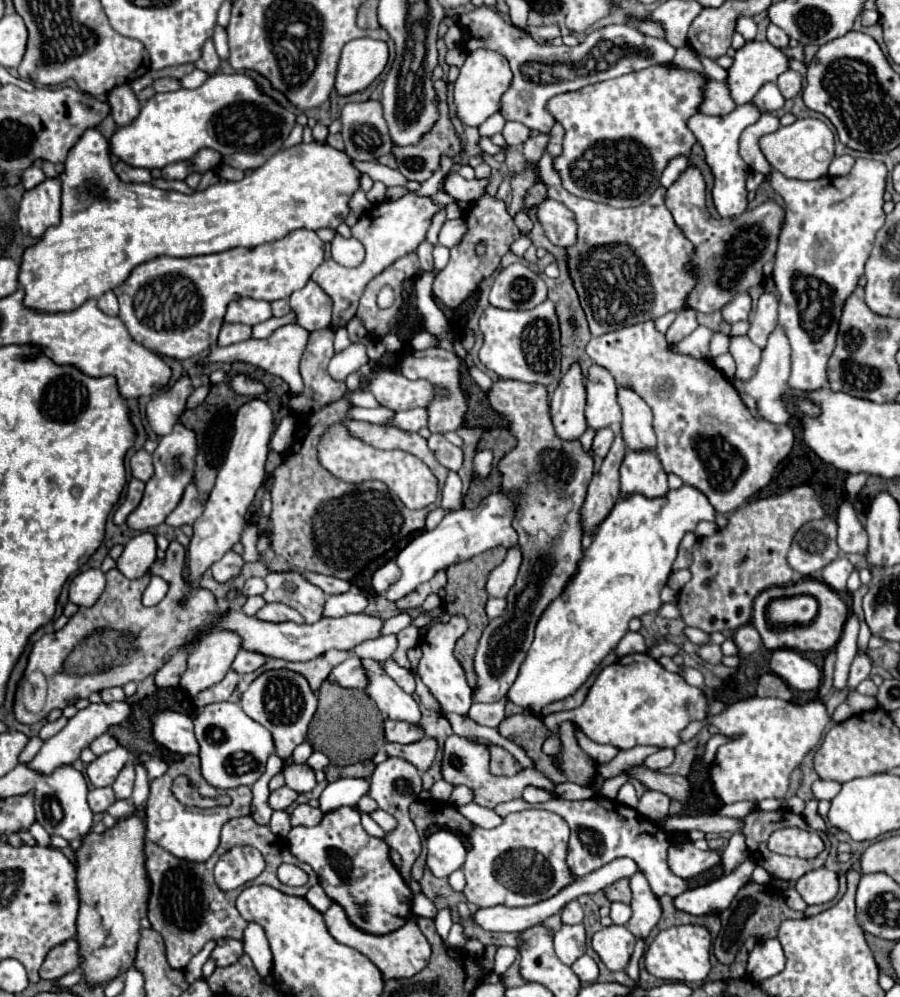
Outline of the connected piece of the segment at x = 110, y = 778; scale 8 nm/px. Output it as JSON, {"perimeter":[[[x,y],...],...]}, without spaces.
{"perimeter":[[[115,747],[115,751],[103,753],[99,755],[93,763],[89,763],[87,767],[87,779],[95,785],[95,787],[107,787],[113,785],[113,781],[117,779],[119,771],[127,765],[131,753],[125,747]]]}

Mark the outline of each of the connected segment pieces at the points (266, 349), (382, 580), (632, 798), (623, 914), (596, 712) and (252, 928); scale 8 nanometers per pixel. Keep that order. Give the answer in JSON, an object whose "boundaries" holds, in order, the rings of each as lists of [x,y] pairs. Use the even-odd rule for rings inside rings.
{"boundaries":[[[[293,323],[293,325],[279,327],[267,339],[249,339],[249,341],[235,343],[235,345],[229,345],[229,347],[213,347],[207,361],[221,361],[221,363],[245,361],[245,363],[257,365],[257,367],[265,369],[267,373],[281,377],[285,383],[289,383],[291,393],[299,395],[303,391],[303,381],[301,381],[301,375],[299,375],[299,361],[301,361],[303,349],[307,345],[307,339],[309,339],[309,331],[303,331],[303,327]]],[[[389,561],[389,563],[385,563],[383,567],[379,567],[375,571],[375,575],[373,575],[373,589],[377,593],[385,593],[393,583],[399,581],[399,577],[401,577],[401,571],[399,571],[397,563]]],[[[630,782],[625,783],[619,790],[617,794],[617,801],[627,805],[627,807],[633,807],[636,809],[639,798],[637,797],[636,790],[633,789],[633,785]]],[[[611,903],[611,915],[615,925],[625,925],[631,919],[631,907],[625,903]]],[[[633,653],[617,659],[597,675],[579,709],[551,713],[543,717],[543,723],[551,731],[557,731],[559,723],[575,721],[591,741],[617,749],[633,749],[637,745],[677,747],[687,723],[691,719],[705,721],[707,709],[709,701],[703,689],[687,685],[681,675],[663,669],[647,653]]],[[[249,923],[241,941],[243,941],[243,949],[251,957],[257,973],[261,977],[269,975],[269,969],[271,969],[271,951],[269,951],[269,943],[267,943],[263,927],[257,925],[257,923]]]]}

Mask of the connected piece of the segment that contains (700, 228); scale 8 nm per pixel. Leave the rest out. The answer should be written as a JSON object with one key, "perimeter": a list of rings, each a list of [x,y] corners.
{"perimeter":[[[689,165],[683,175],[667,187],[665,205],[673,213],[675,223],[697,249],[695,263],[699,281],[687,297],[687,307],[701,313],[723,309],[737,293],[743,293],[763,281],[761,267],[773,259],[783,223],[783,209],[777,203],[767,201],[751,211],[745,211],[743,215],[713,219],[705,207],[705,179],[695,165]]]}

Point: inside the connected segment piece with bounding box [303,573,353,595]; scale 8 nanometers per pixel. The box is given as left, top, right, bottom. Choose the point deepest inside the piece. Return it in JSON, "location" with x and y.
{"location":[329,585]}

